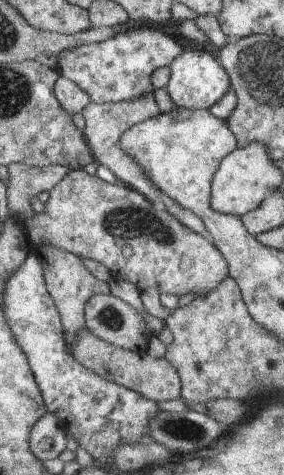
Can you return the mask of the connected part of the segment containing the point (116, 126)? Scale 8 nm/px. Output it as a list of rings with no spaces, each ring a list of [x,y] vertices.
[[[147,93],[139,99],[125,101],[124,103],[107,103],[102,105],[92,101],[85,107],[82,114],[85,118],[85,129],[83,131],[88,137],[88,143],[92,148],[92,153],[97,158],[97,164],[110,168],[125,185],[144,193],[157,209],[165,209],[173,216],[176,216],[177,220],[180,220],[195,232],[208,235],[208,228],[206,227],[205,221],[193,211],[180,205],[173,197],[167,196],[160,188],[157,188],[157,185],[152,182],[151,177],[144,172],[144,169],[124,151],[124,146],[120,142],[124,134],[129,132],[132,126],[143,123],[144,120],[152,119],[161,114],[153,93]]]

